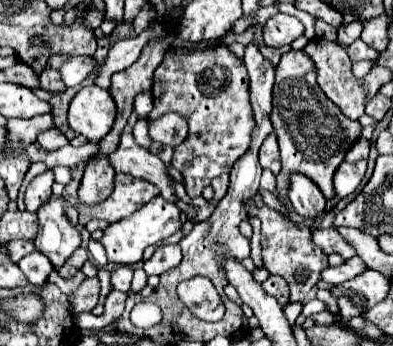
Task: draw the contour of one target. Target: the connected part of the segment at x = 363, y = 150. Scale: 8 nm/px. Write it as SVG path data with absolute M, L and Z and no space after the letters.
M359 138L355 144L353 144L353 148L349 150L349 154L347 154L347 162L359 162L359 160L365 160L365 158L369 158L369 140L367 138Z

